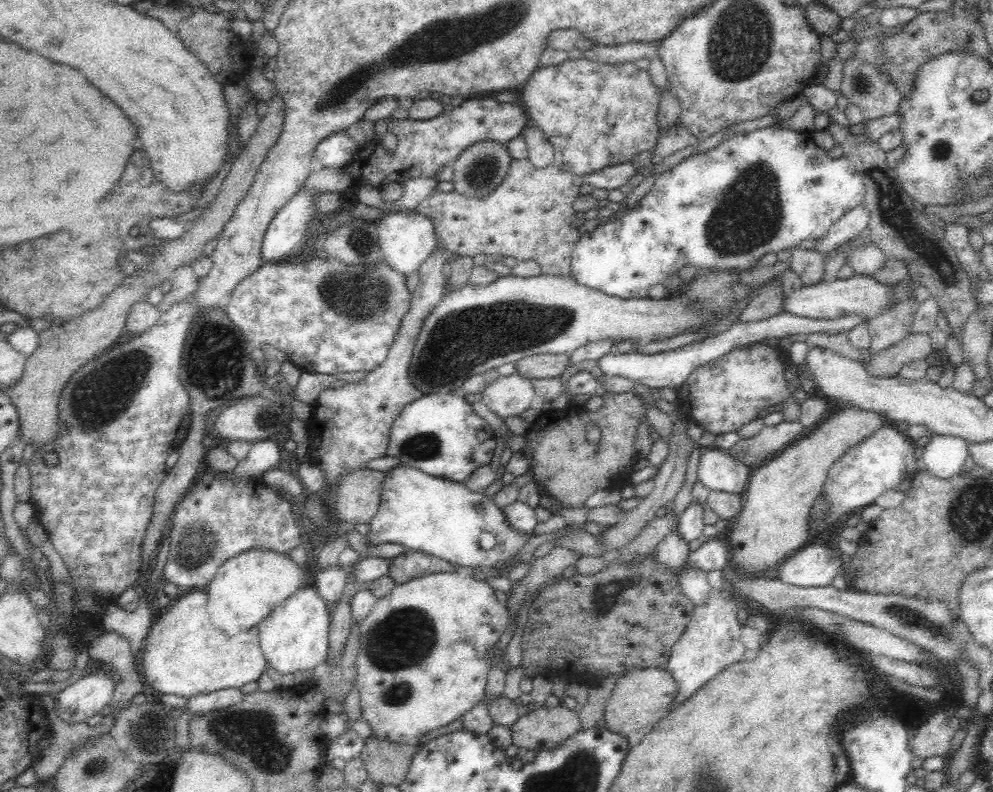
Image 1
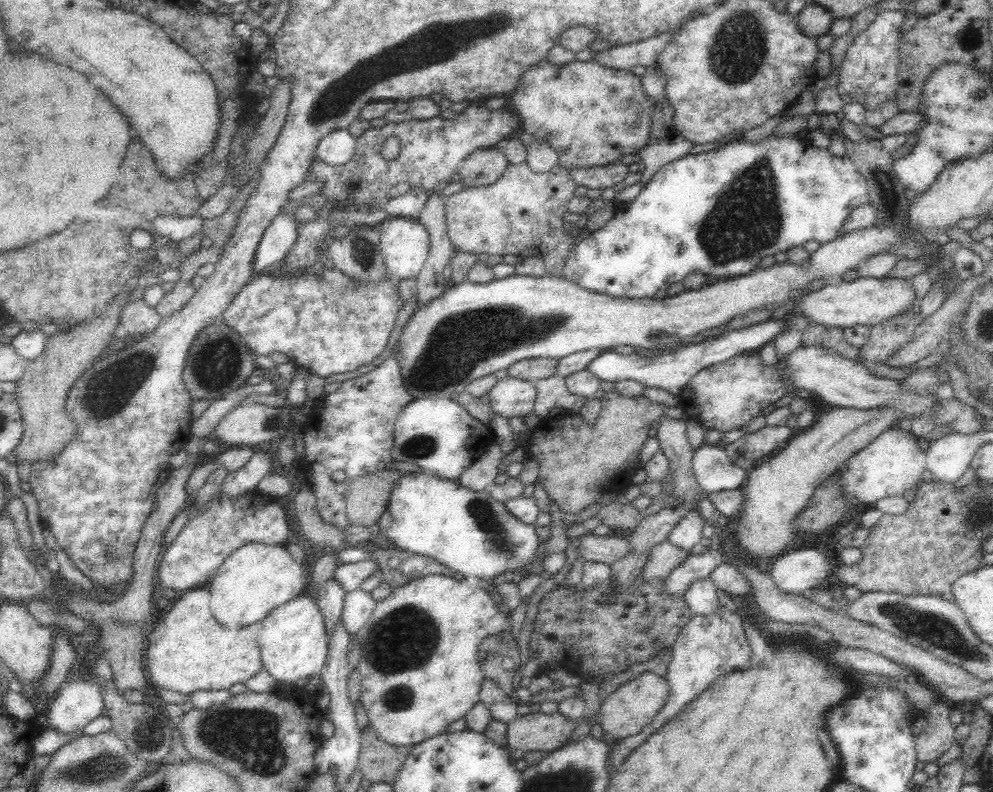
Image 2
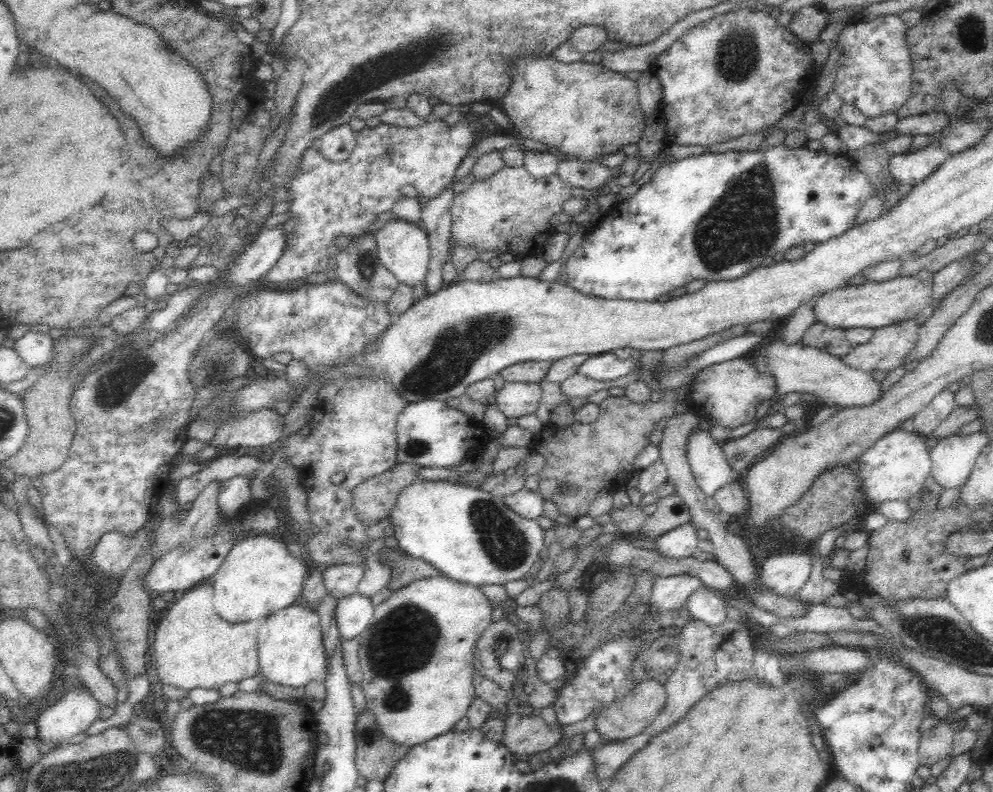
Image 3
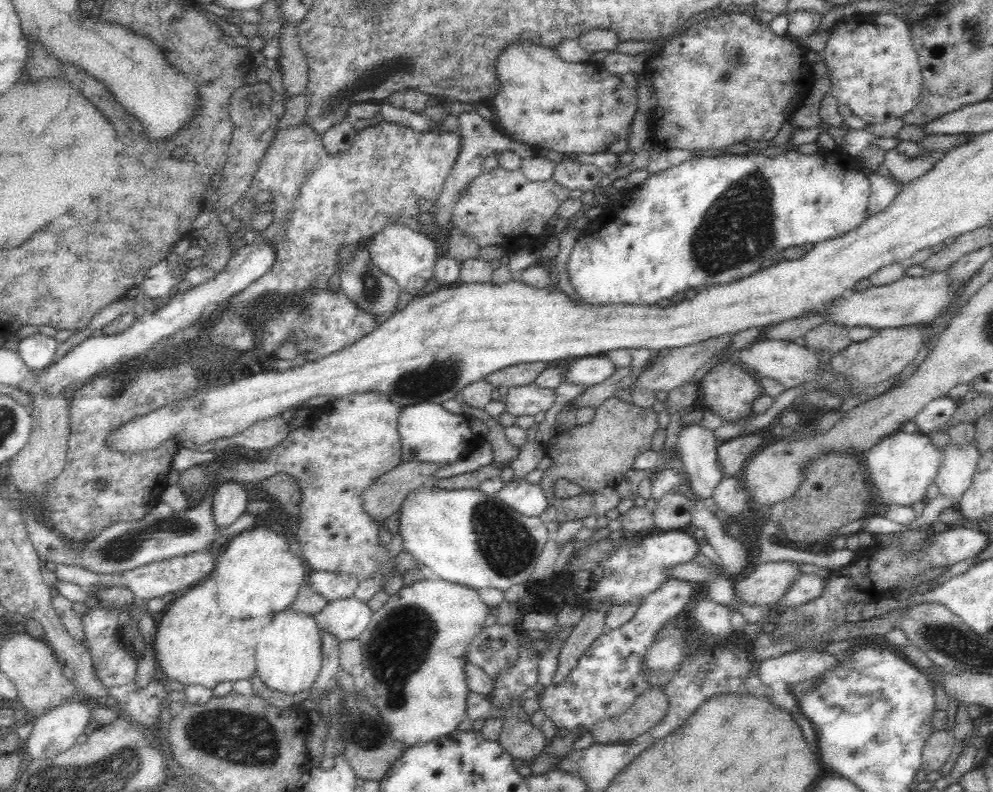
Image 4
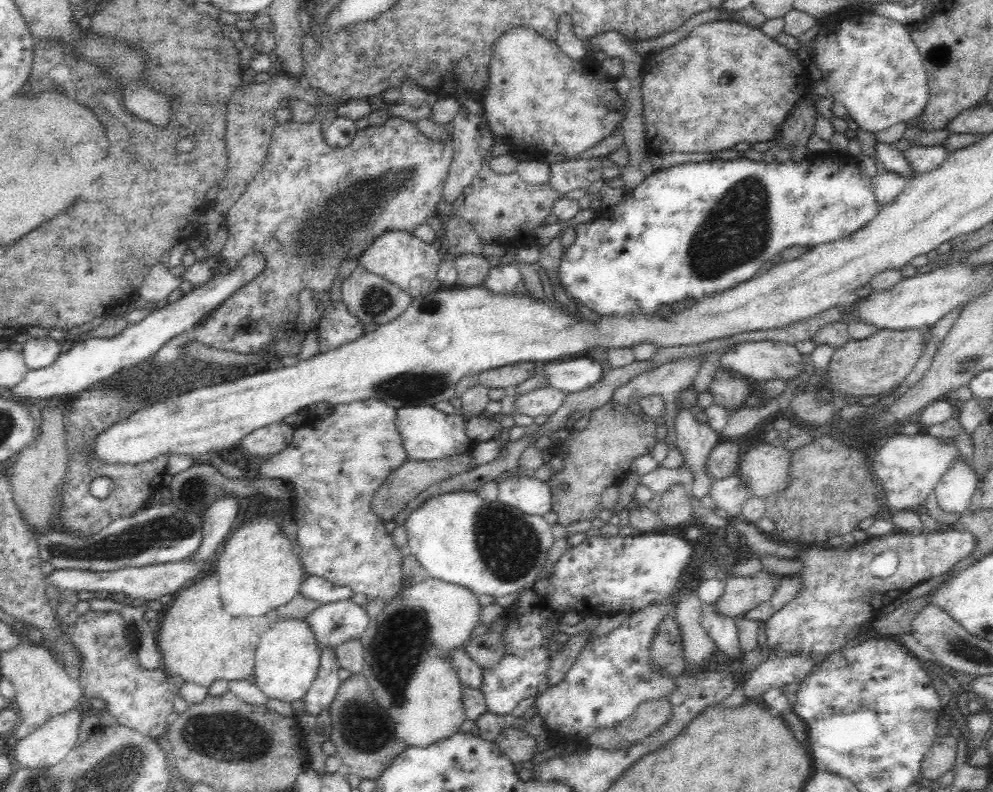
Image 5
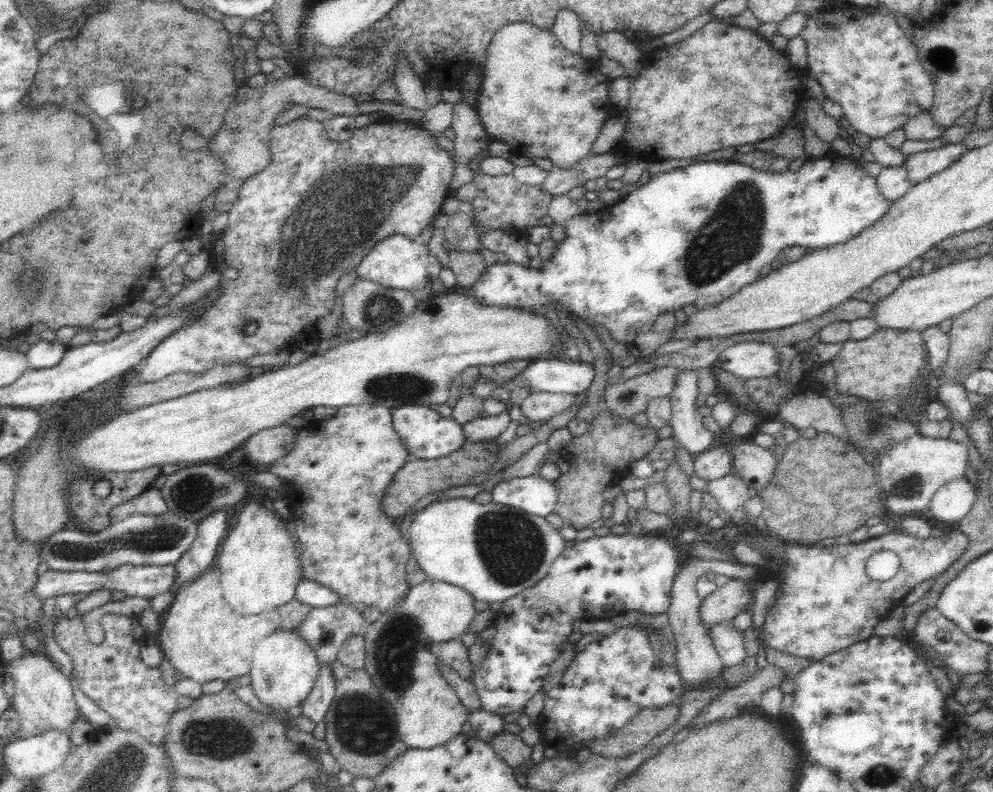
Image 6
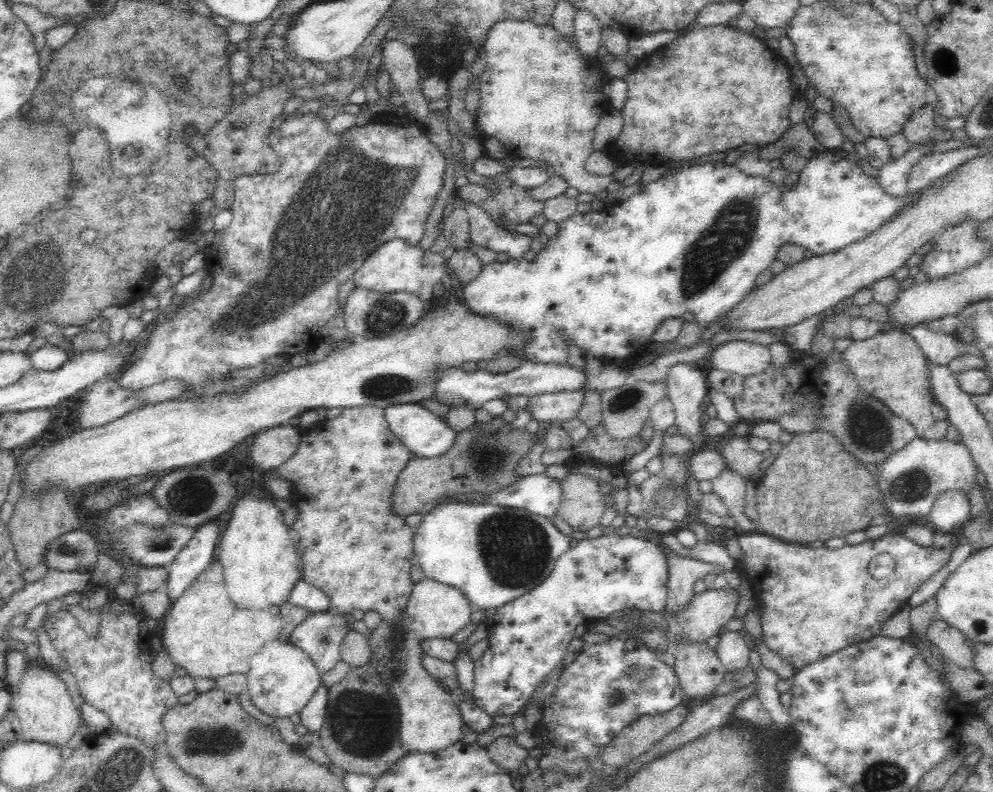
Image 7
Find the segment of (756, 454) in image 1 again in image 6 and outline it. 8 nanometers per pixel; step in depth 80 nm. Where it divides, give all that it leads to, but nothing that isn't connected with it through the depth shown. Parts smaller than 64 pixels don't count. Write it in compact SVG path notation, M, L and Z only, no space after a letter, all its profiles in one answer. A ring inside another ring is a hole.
M728 445L710 448L694 457L694 474L706 480L718 480L732 471L732 455Z

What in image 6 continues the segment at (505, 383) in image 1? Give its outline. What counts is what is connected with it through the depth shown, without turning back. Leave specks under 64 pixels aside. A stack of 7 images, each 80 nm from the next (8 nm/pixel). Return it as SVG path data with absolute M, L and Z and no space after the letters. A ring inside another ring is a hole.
M531 392L519 404L522 413L533 425L552 420L577 403L577 394Z

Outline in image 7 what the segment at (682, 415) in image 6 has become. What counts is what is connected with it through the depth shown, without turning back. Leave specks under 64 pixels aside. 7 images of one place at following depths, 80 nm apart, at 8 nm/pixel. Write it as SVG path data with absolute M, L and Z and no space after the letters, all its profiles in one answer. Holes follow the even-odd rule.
M677 363L670 368L665 381L666 396L674 405L678 433L690 438L697 451L706 442L706 434L700 429L700 406L708 390L706 369L692 363Z

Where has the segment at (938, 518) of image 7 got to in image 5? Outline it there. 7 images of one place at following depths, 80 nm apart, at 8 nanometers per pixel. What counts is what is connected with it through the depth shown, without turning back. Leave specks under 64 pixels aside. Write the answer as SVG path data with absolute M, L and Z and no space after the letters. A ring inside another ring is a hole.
M956 459L953 465L944 473L944 476L941 476L934 490L938 507L948 514L959 514L960 516L960 514L968 510L976 487L977 478L972 467L967 466L962 459Z

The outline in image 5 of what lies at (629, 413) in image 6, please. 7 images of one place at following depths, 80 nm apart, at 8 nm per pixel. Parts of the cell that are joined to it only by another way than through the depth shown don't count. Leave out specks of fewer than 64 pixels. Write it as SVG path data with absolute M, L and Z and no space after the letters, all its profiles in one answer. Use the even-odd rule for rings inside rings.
M692 358L657 366L616 388L610 401L629 407L630 403L639 404L641 398L650 395L674 397L680 390L691 386L701 363L699 358Z

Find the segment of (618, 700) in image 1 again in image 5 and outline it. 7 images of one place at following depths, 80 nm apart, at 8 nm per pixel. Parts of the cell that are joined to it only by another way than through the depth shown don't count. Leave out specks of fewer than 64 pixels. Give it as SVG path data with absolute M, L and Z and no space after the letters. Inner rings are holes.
M669 699L651 700L639 704L626 720L616 726L593 732L588 736L585 746L606 750L630 748L663 727L672 713L673 706Z

